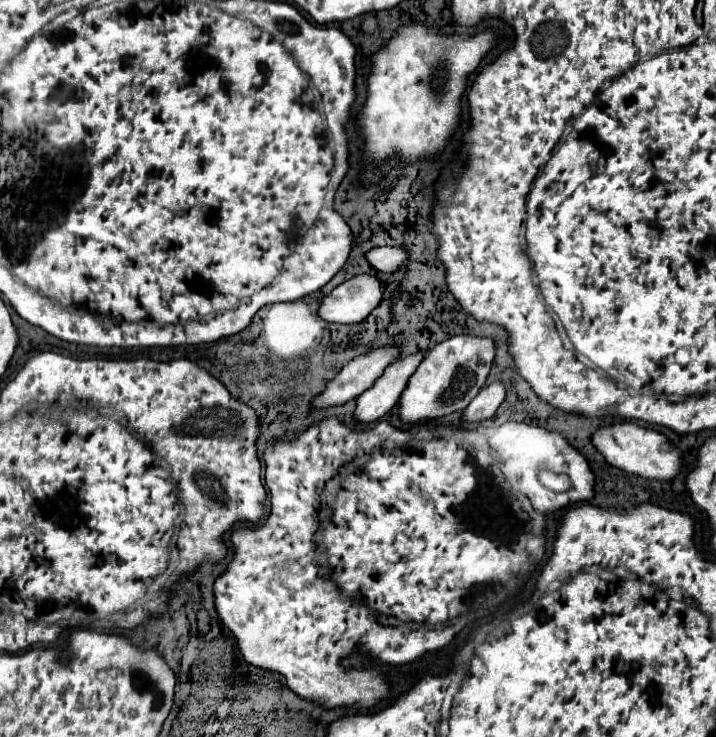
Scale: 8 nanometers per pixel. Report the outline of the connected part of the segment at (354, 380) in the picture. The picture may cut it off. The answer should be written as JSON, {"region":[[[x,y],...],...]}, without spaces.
{"region":[[[384,346],[372,350],[370,354],[354,358],[336,374],[332,382],[328,382],[326,390],[312,400],[312,408],[324,410],[354,400],[364,390],[368,390],[376,378],[382,376],[384,368],[394,362],[396,356],[398,350],[394,346]]]}

